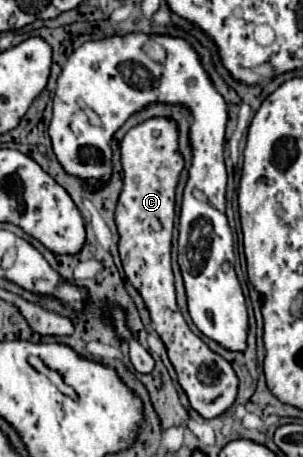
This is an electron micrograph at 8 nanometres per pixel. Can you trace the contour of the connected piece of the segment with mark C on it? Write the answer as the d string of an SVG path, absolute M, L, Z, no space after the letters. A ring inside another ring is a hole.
M151 118L131 128L121 140L121 164L123 188L115 210L115 224L125 276L141 294L151 316L151 328L161 336L167 356L177 372L177 380L193 410L197 410L203 418L215 418L235 402L237 374L223 356L215 354L199 336L191 332L177 306L171 247L175 186L183 170L183 158L177 152L175 122L167 118Z

